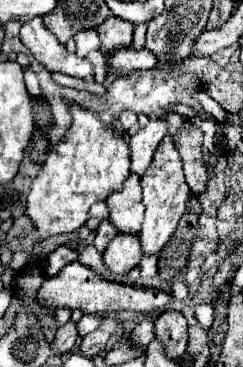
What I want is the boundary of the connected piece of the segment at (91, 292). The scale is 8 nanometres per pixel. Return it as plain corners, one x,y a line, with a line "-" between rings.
71,262
61,272
47,278
45,284
41,284
35,300
41,306
53,308
53,310
55,308
71,308
71,310
81,310
83,314
107,314
107,312
121,312
121,310
149,314
149,312
163,310
165,304
171,300
171,296
163,290
149,290
149,288
107,282
99,274
91,272
91,268
87,268
79,262

